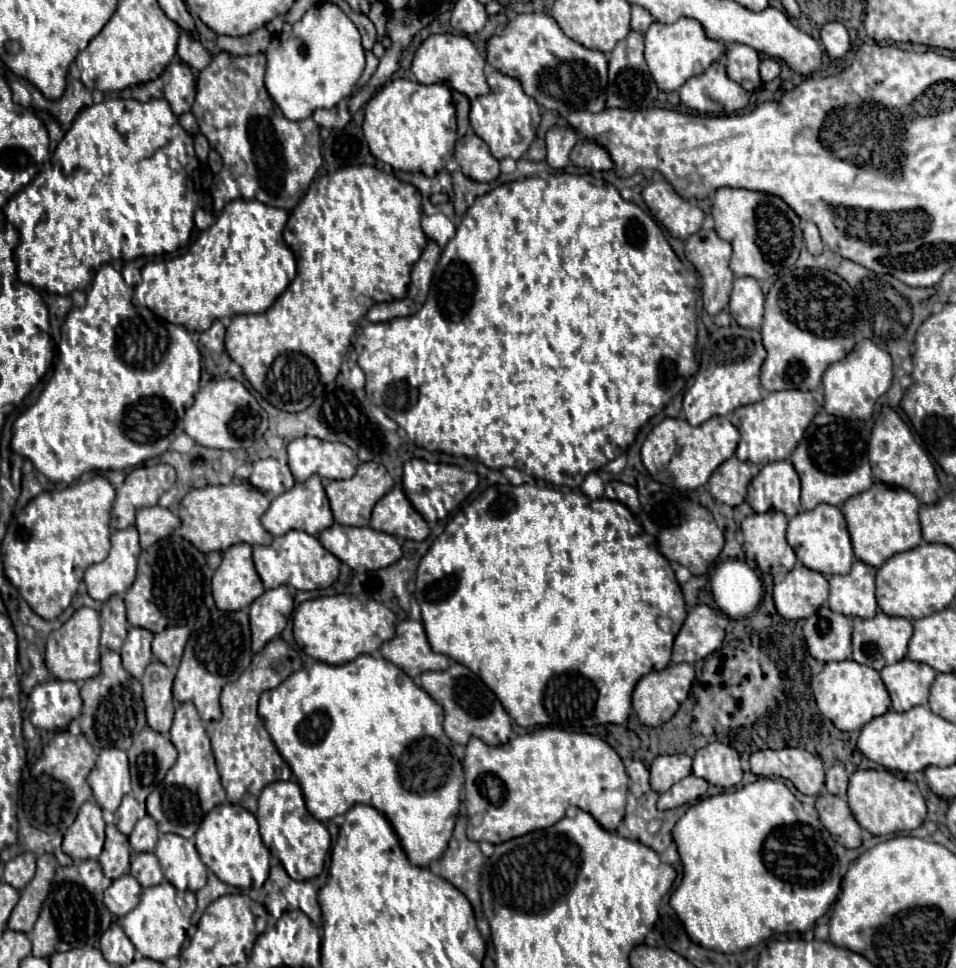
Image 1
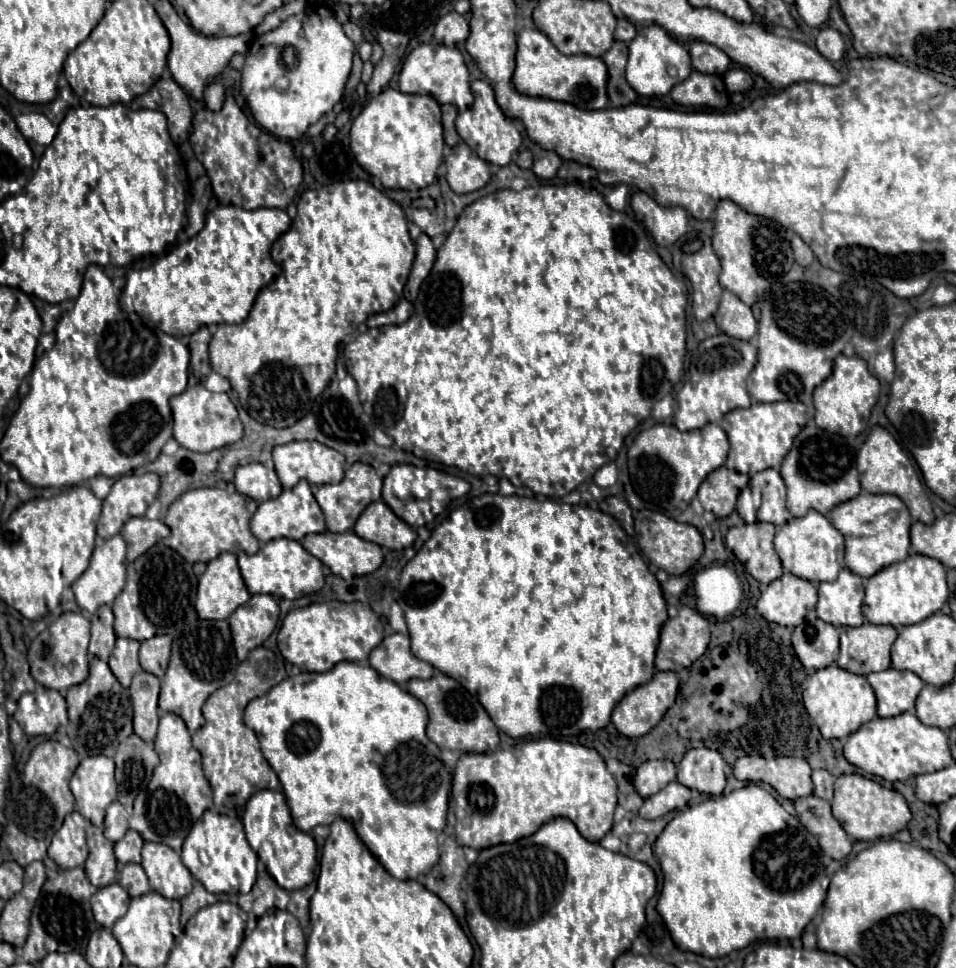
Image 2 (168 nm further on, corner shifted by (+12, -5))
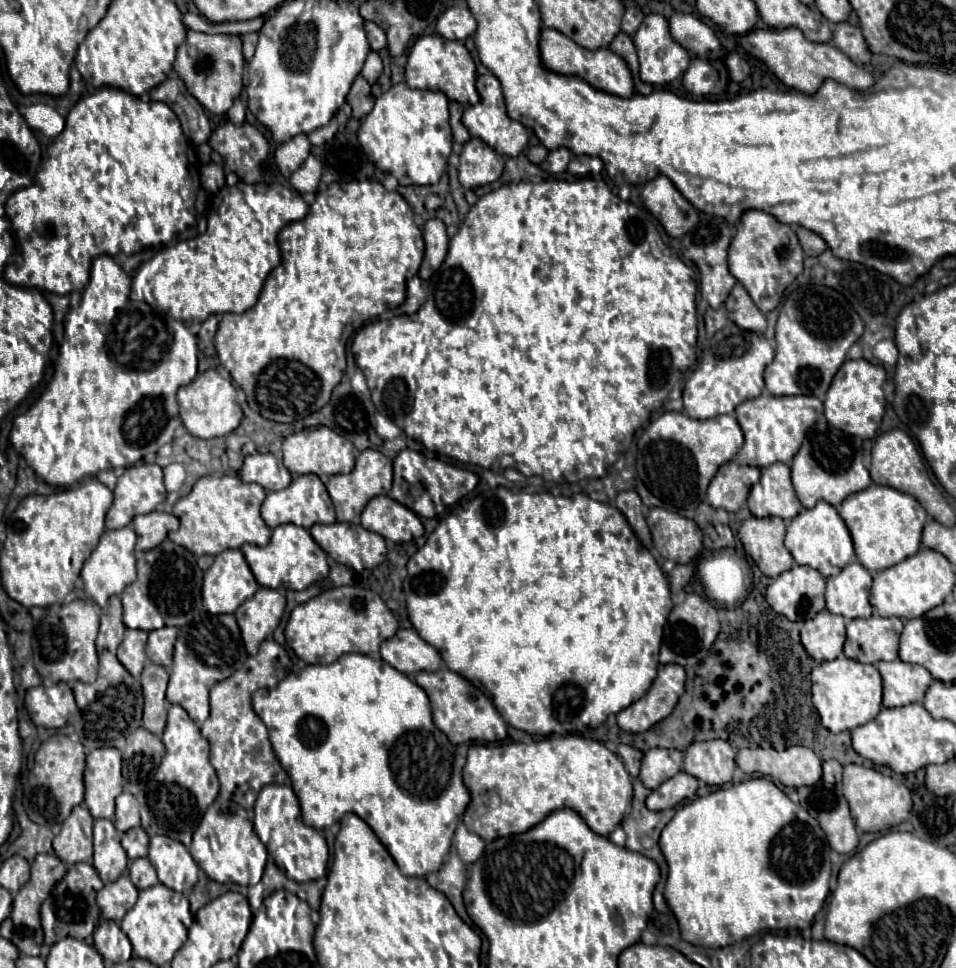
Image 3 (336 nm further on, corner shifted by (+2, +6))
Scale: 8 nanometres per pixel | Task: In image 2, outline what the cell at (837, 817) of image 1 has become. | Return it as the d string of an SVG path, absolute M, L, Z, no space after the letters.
M820 797L796 799L794 807L798 811L800 823L818 839L822 851L832 859L844 859L852 851L852 841L842 825L832 817L830 803Z

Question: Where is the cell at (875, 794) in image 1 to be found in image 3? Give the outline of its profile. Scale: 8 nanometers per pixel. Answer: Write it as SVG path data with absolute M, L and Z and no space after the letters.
M856 764L844 766L842 792L850 804L854 824L864 832L884 832L892 826L898 826L900 822L904 822L908 818L908 814L912 810L910 790L902 782L896 782L894 778L884 776L872 768L864 768L864 766L856 766Z

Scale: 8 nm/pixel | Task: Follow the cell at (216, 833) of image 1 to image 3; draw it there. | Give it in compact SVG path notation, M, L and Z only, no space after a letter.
M216 800L206 810L200 826L196 828L192 836L190 854L210 880L220 884L234 882L242 886L256 885L260 882L268 859L268 852L254 834L252 820L248 818L246 810L242 810L234 802L220 800Z

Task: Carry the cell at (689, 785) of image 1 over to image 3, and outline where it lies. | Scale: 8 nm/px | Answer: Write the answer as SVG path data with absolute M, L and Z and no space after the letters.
M678 772L676 776L660 784L660 788L650 792L650 796L646 798L646 806L648 810L674 808L682 800L692 800L696 796L696 790L698 790L698 780L686 772Z

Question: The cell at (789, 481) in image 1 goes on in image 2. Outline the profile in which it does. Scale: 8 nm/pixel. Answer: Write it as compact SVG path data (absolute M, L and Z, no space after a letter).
M776 469L760 471L760 475L752 475L748 487L752 507L756 511L756 521L768 521L772 525L784 525L792 515L786 509L786 485Z

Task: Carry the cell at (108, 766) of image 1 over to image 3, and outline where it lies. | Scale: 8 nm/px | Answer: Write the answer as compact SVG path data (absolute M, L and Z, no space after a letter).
M98 748L86 756L84 804L94 818L114 818L114 798L122 792L122 754L116 748Z

